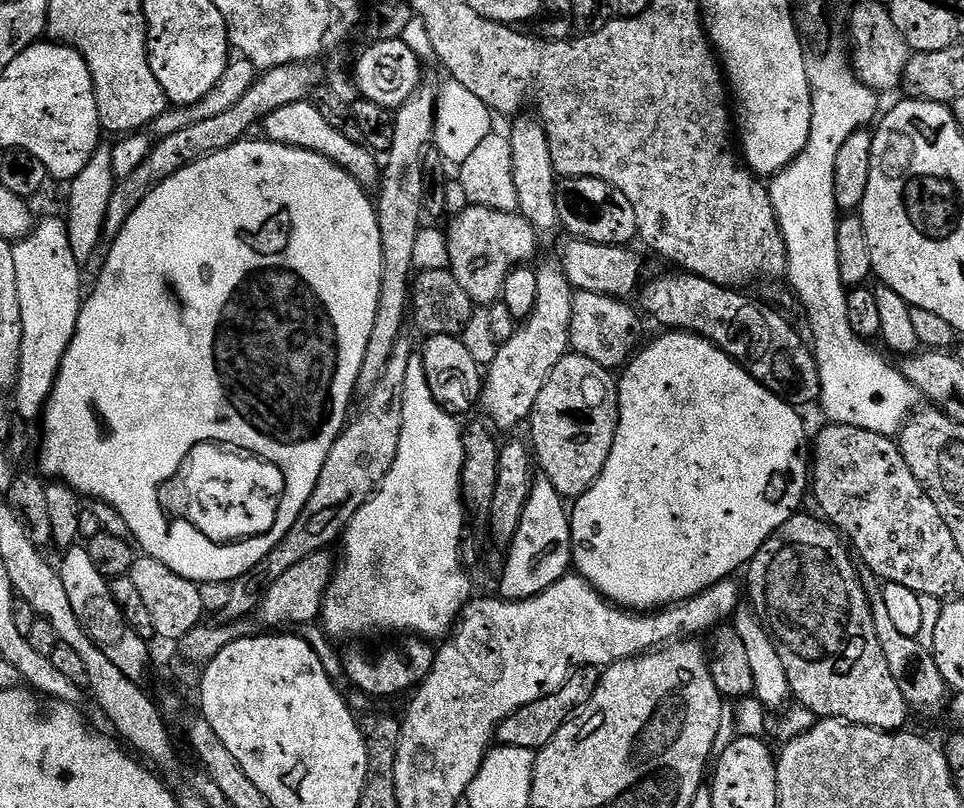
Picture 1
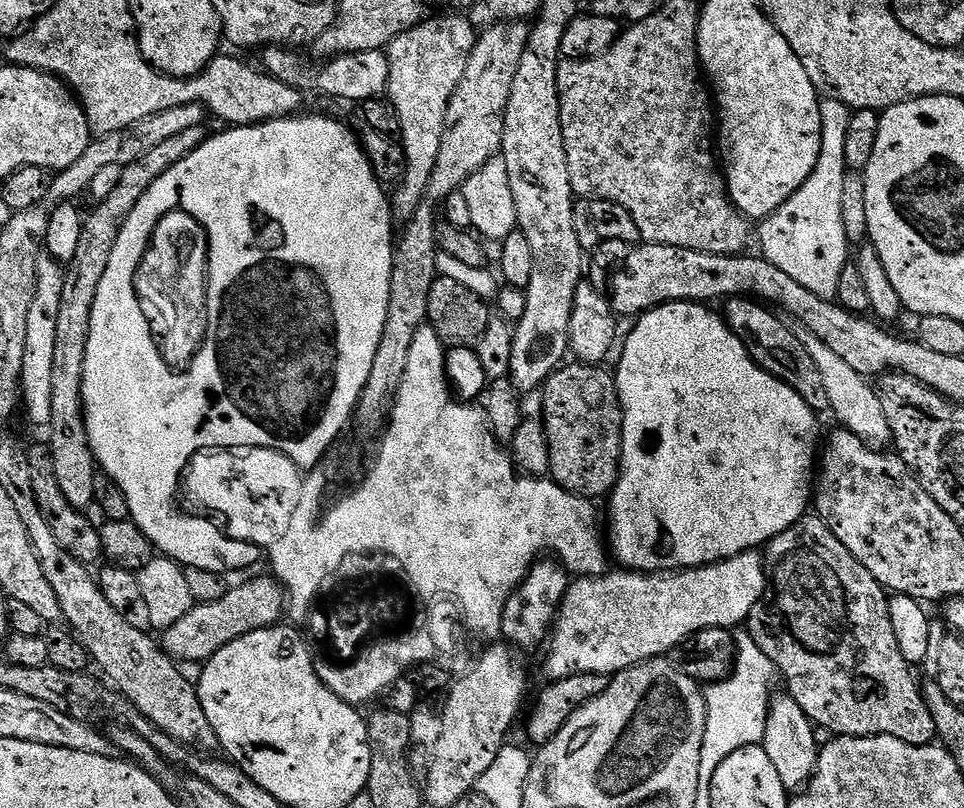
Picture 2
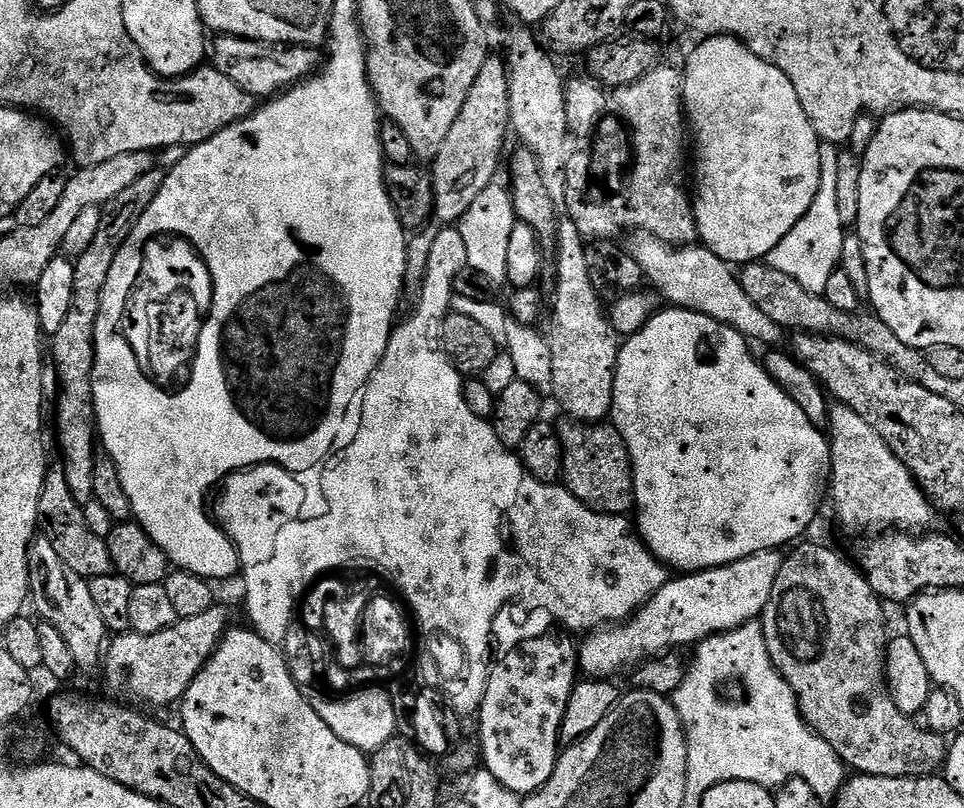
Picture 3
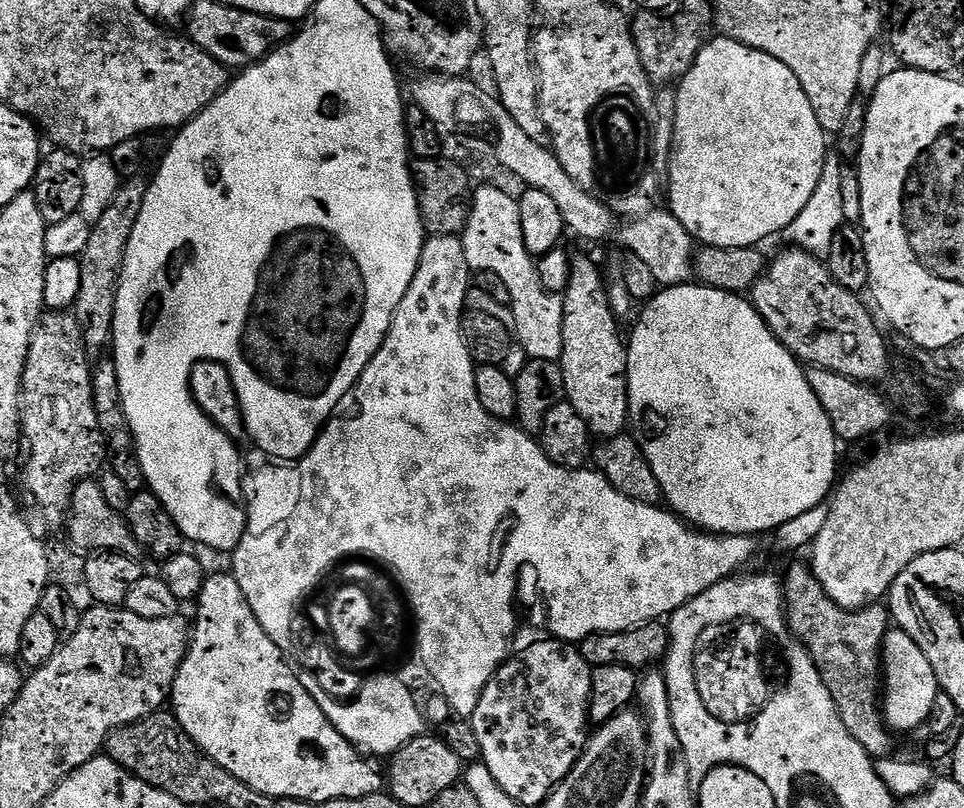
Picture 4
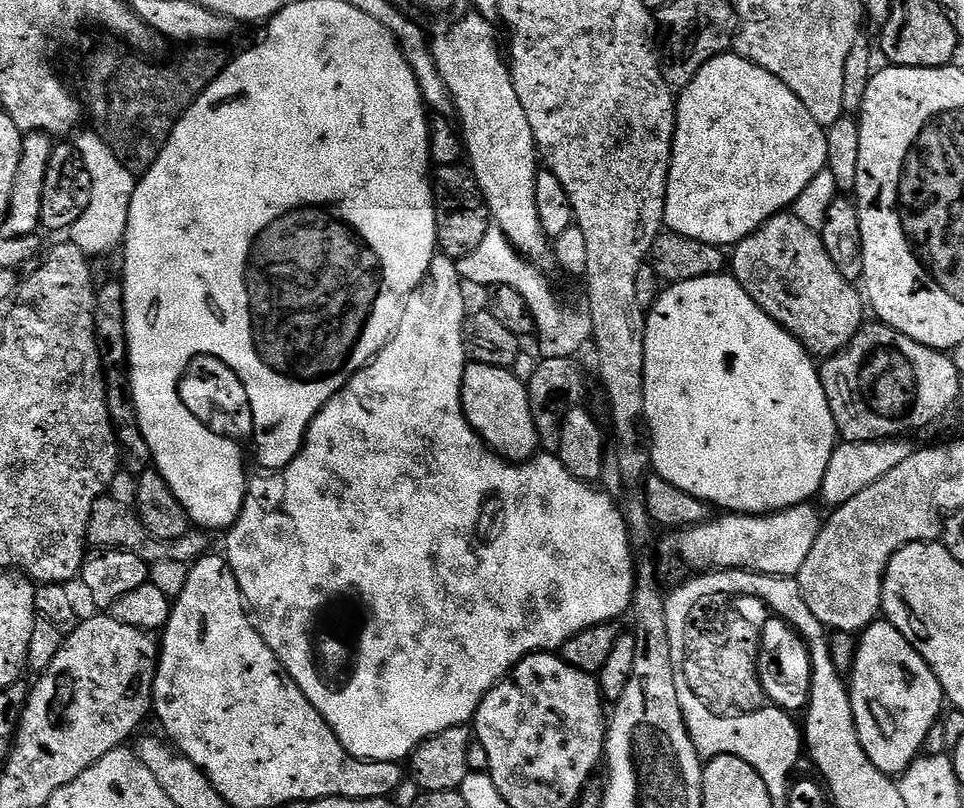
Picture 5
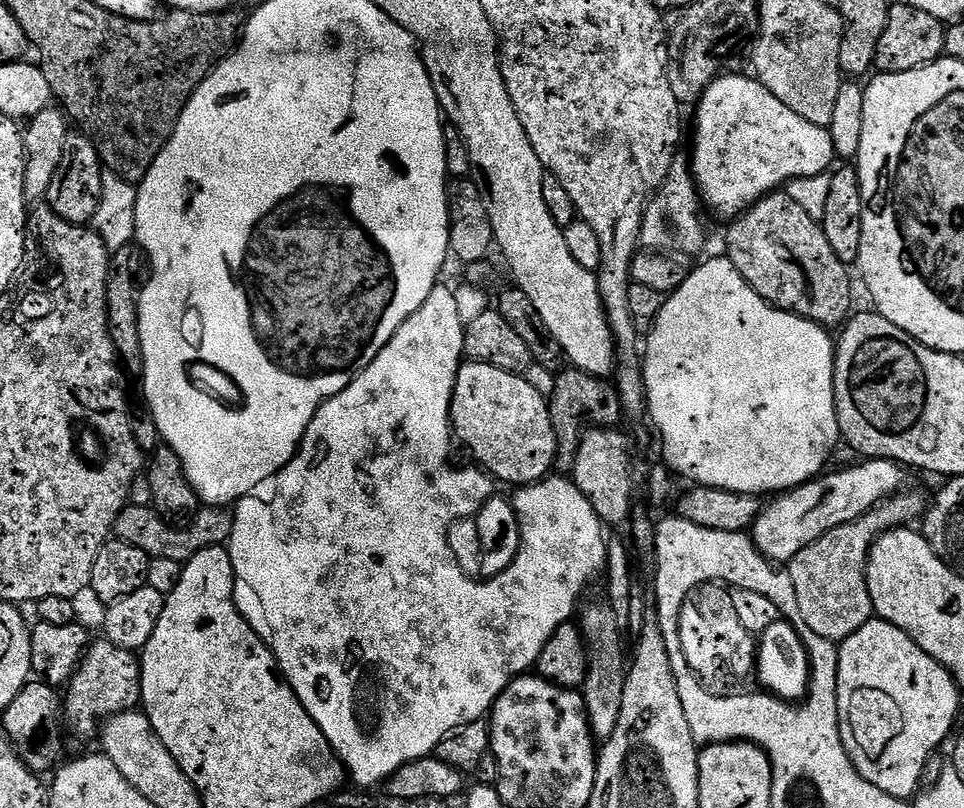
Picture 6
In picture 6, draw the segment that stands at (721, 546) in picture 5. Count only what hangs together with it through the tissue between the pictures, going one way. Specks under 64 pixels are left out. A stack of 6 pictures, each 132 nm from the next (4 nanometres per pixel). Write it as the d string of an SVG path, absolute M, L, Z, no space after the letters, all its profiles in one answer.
M869 460L856 462L853 468L844 468L833 476L821 475L809 480L787 494L775 497L773 504L766 504L756 523L750 529L750 535L758 551L773 562L792 560L806 546L818 542L830 530L843 524L853 524L865 516L871 508L892 499L905 487L905 469L895 460Z

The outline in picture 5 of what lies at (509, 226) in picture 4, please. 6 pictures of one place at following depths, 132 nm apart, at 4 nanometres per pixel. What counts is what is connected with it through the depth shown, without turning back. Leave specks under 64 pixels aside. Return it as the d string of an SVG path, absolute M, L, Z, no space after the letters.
M489 227L482 244L465 259L457 261L457 268L461 279L469 285L512 287L524 297L535 324L537 351L543 359L577 357L584 344L593 339L593 319L588 304L580 303L576 312L570 308L564 309L549 280L537 269L539 267L521 255L500 228Z

